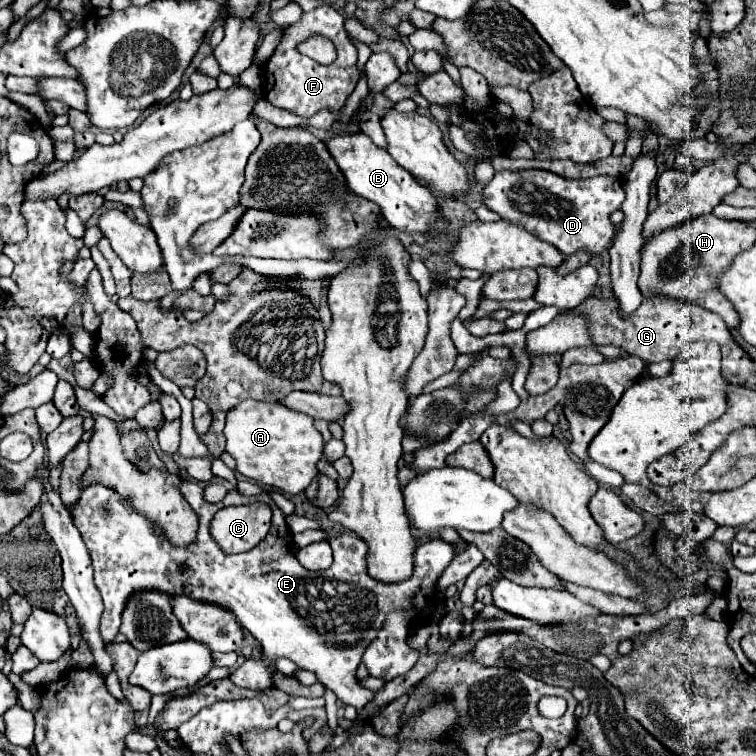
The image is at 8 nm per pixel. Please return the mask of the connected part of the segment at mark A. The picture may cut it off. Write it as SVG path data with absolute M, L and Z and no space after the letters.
M245 399L227 413L225 451L237 461L237 471L261 485L275 487L285 495L301 493L317 477L317 461L323 453L323 437L305 413L289 411L281 403Z

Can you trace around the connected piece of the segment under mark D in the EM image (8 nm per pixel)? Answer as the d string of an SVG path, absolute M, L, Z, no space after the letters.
M529 169L529 171L499 171L493 175L493 179L483 187L483 205L491 211L495 211L501 219L521 225L535 237L551 243L557 247L565 257L577 253L577 251L587 251L591 257L601 255L611 247L613 235L615 235L615 225L611 223L611 213L621 207L625 201L625 191L623 191L623 181L619 177L611 175L599 175L599 177L589 177L589 179L565 179L561 175L555 175L551 171L541 171L541 169Z

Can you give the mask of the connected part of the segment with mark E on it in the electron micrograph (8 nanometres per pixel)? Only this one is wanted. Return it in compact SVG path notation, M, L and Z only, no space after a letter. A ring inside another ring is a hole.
M195 481L181 483L181 493L199 515L197 541L189 547L171 547L151 521L143 519L125 499L101 484L85 489L79 503L73 507L73 523L89 549L95 585L105 603L101 615L103 641L107 645L113 643L121 625L121 611L131 593L145 589L159 589L167 595L187 593L193 599L217 603L233 611L243 629L251 631L251 635L261 641L261 647L265 649L261 661L269 671L275 671L277 659L291 659L301 669L313 671L345 705L353 705L361 711L373 699L373 691L363 689L355 679L361 653L383 629L391 611L413 611L413 629L419 623L425 623L439 601L437 581L455 557L455 545L441 537L433 537L423 545L417 545L413 553L413 575L409 579L379 583L367 575L367 543L353 535L332 536L329 543L335 561L327 571L311 573L303 569L291 553L293 537L285 523L285 515L267 493L245 497L237 491L229 491L221 503L209 503L203 497L203 485ZM259 501L273 509L273 525L267 537L251 551L239 555L223 553L211 539L211 519L215 513L229 505L251 505ZM185 563L187 573L181 573L179 567Z

